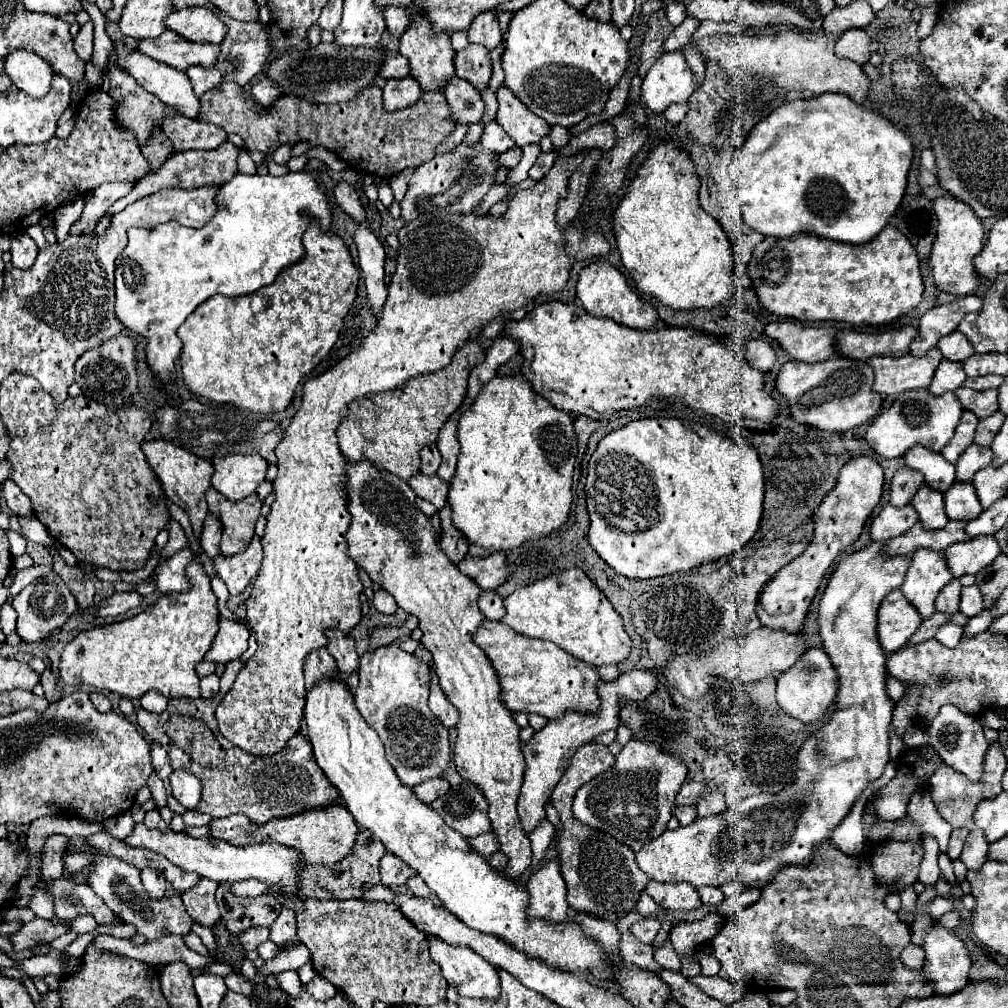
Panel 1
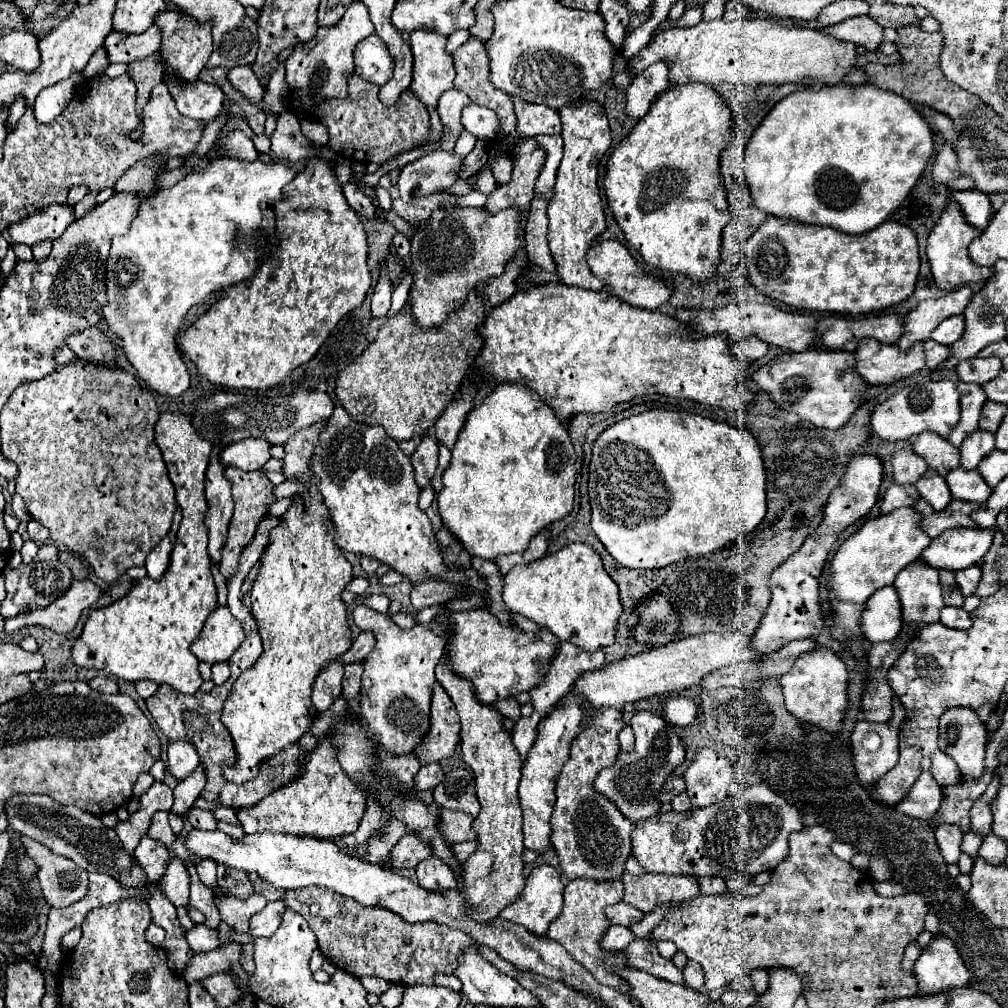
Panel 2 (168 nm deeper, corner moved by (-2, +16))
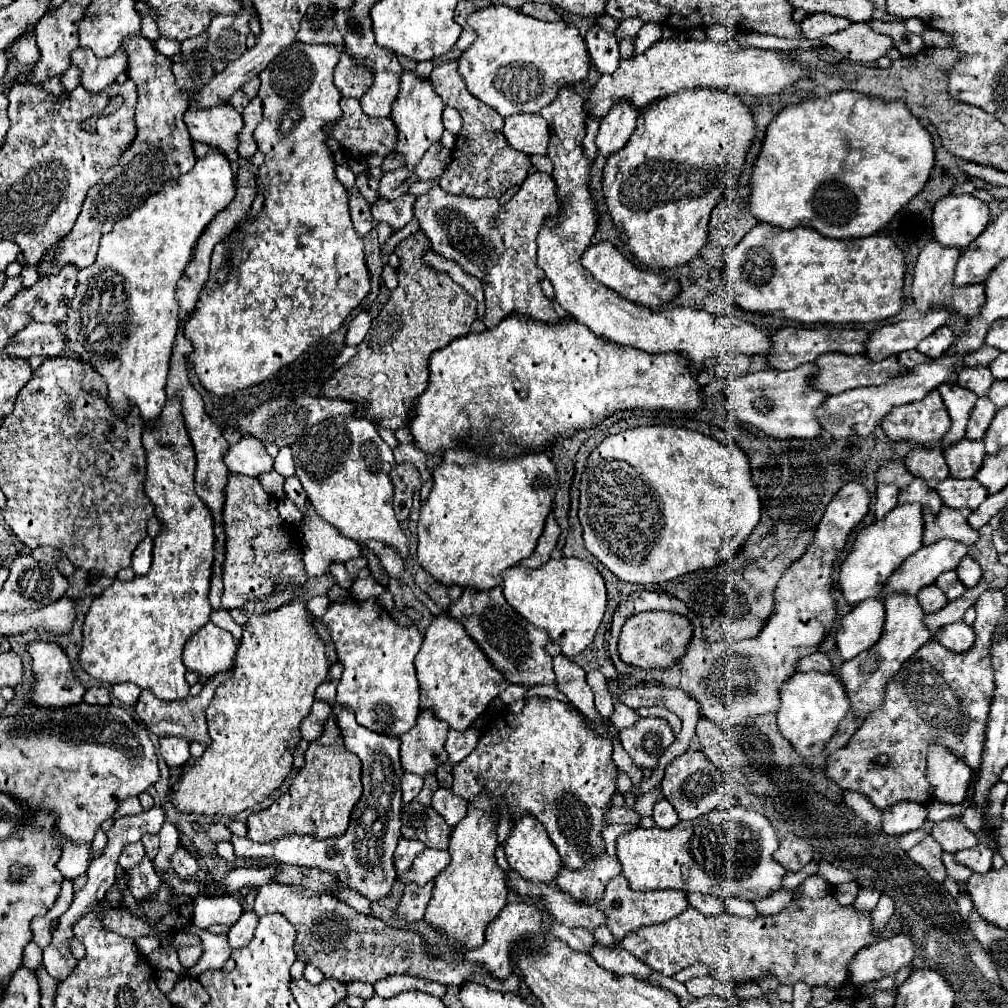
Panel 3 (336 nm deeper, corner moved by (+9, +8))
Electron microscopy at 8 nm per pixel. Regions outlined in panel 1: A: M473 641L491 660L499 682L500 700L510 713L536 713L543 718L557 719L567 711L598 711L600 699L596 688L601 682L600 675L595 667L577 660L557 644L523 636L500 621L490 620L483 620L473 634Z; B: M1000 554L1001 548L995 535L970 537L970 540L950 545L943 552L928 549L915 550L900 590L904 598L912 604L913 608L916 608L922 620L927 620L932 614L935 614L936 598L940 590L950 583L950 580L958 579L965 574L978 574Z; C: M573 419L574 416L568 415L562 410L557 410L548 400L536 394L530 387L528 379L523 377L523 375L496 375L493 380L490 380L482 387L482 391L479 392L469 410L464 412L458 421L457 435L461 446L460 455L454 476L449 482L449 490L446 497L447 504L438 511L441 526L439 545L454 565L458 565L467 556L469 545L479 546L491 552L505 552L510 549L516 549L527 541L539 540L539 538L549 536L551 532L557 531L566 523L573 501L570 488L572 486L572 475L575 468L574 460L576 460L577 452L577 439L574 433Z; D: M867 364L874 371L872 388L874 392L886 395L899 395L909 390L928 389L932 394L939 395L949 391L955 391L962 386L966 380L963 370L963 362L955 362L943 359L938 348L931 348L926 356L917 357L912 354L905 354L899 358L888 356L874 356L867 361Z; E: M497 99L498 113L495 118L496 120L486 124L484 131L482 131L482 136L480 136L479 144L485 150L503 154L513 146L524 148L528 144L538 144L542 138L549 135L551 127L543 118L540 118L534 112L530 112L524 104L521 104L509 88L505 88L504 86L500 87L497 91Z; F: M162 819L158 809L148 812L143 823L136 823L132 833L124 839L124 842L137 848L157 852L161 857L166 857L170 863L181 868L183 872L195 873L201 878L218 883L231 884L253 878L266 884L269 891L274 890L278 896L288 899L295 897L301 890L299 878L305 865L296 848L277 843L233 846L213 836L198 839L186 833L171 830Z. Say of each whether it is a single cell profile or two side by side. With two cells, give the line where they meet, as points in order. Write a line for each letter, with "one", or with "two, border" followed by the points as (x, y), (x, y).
A: one
B: two, border (943, 552), (946, 567), (953, 577)
C: two, border (447, 502), (451, 509), (451, 521), (463, 535), (468, 545)
D: two, border (943, 359), (935, 368), (927, 388)
E: two, border (495, 120), (506, 133), (515, 145)
F: two, border (142, 823), (149, 828), (162, 829), (168, 827)

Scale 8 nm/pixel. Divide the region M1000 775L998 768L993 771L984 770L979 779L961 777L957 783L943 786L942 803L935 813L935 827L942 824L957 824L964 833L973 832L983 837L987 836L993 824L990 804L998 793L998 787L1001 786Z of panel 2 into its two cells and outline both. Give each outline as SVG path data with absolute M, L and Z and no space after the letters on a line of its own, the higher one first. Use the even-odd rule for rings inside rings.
M999 769L993 770L992 783L986 788L983 796L976 800L970 810L971 828L969 832L987 836L991 832L993 816L990 804L998 793L998 787L1001 786Z
M984 770L979 779L961 777L955 784L943 786L942 803L935 813L936 824L957 824L964 833L971 828L970 810L992 783L993 771Z

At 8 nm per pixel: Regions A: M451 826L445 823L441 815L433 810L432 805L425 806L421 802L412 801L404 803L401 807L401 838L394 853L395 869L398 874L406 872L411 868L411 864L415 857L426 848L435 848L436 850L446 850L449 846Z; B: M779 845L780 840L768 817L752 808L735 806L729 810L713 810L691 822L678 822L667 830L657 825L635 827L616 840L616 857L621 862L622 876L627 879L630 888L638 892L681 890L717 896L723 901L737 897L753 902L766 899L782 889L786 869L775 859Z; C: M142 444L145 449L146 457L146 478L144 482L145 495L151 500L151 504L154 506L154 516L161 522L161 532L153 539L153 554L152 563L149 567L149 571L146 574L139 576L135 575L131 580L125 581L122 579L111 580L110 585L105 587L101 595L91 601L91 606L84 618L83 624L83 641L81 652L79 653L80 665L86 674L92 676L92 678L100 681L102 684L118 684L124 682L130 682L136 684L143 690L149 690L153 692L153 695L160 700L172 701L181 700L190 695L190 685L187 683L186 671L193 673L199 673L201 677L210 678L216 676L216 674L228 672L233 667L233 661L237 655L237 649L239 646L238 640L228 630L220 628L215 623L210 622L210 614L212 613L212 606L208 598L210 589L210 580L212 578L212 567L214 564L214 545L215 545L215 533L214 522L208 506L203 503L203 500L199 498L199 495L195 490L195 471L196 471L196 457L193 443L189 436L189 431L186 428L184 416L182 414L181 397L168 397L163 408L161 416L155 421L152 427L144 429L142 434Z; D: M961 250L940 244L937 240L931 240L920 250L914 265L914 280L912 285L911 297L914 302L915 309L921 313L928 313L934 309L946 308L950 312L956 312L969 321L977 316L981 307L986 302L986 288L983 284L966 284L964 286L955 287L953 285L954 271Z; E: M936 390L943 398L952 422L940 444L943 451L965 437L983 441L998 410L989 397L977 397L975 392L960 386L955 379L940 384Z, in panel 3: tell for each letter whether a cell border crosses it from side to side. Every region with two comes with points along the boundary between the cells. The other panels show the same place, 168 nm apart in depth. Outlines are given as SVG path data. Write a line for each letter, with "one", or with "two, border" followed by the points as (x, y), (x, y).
A: two, border (401, 837), (417, 839), (425, 847)
B: one
C: two, border (209, 622), (207, 621), (197, 629), (183, 644), (181, 658), (186, 670)
D: one
E: two, border (978, 397), (966, 423), (966, 436)

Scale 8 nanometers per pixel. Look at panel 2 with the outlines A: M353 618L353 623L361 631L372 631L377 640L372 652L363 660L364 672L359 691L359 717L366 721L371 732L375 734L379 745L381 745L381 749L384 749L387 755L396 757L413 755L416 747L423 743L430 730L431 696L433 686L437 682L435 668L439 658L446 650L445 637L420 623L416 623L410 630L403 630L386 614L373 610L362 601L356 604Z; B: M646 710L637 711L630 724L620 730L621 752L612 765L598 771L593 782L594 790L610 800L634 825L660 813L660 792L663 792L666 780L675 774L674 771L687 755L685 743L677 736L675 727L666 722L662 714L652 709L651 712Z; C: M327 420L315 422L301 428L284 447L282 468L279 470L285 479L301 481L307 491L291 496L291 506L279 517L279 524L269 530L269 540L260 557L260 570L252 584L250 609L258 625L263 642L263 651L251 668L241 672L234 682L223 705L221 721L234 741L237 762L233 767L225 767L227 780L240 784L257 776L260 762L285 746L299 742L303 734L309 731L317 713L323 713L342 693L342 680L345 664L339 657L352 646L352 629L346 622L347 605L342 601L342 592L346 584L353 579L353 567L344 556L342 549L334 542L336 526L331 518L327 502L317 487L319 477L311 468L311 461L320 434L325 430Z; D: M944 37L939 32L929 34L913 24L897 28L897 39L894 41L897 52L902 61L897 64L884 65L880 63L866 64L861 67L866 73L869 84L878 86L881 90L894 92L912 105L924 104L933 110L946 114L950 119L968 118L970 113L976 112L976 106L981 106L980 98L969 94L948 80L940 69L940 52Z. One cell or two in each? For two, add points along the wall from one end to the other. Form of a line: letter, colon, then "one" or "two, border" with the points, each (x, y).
A: one
B: two, border (629, 725), (634, 736), (632, 746), (627, 750), (621, 751)
C: two, border (338, 659), (332, 658), (312, 681), (310, 699), (317, 712)
D: one

